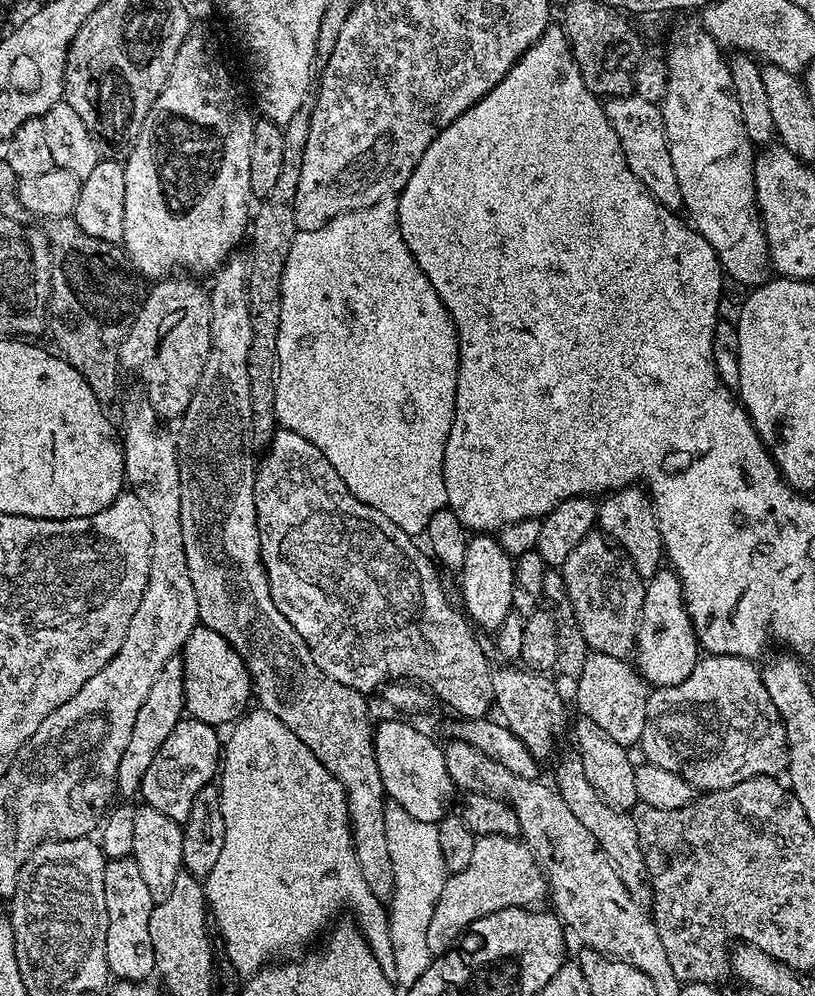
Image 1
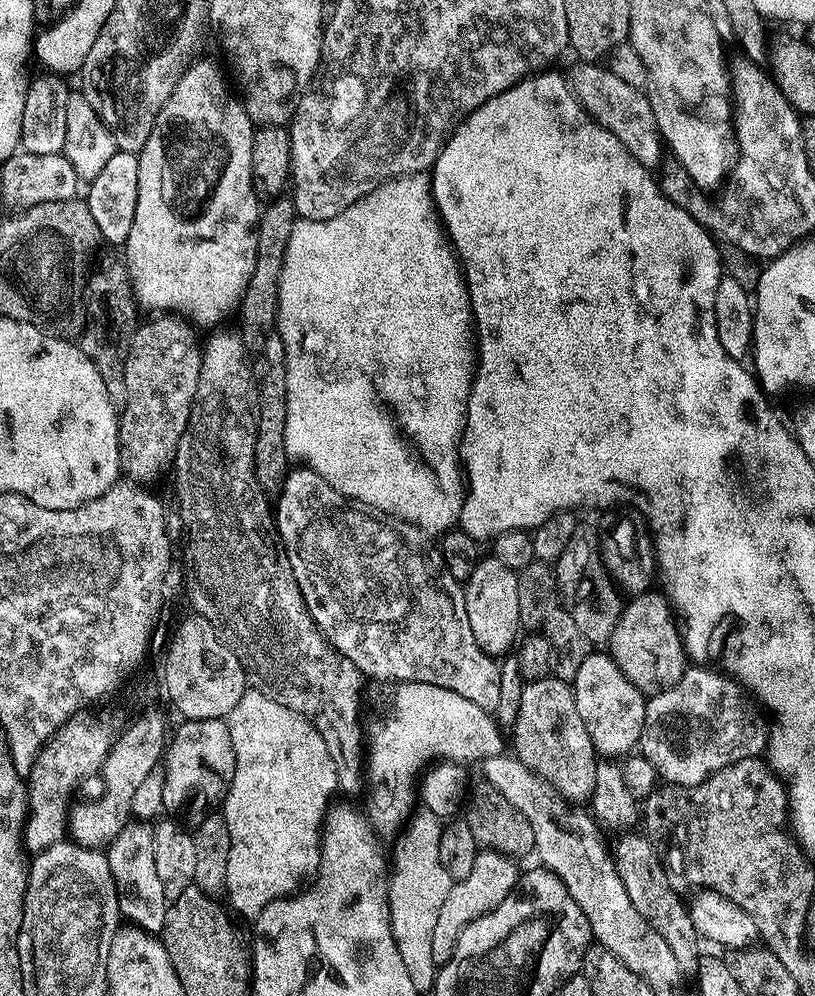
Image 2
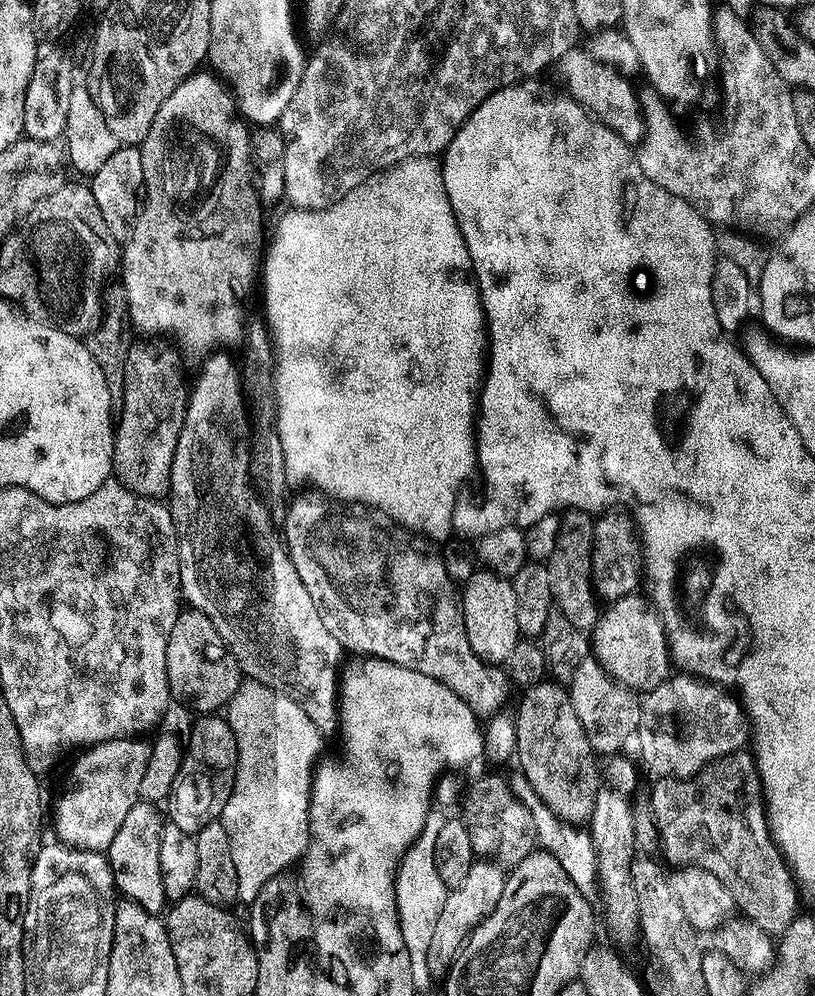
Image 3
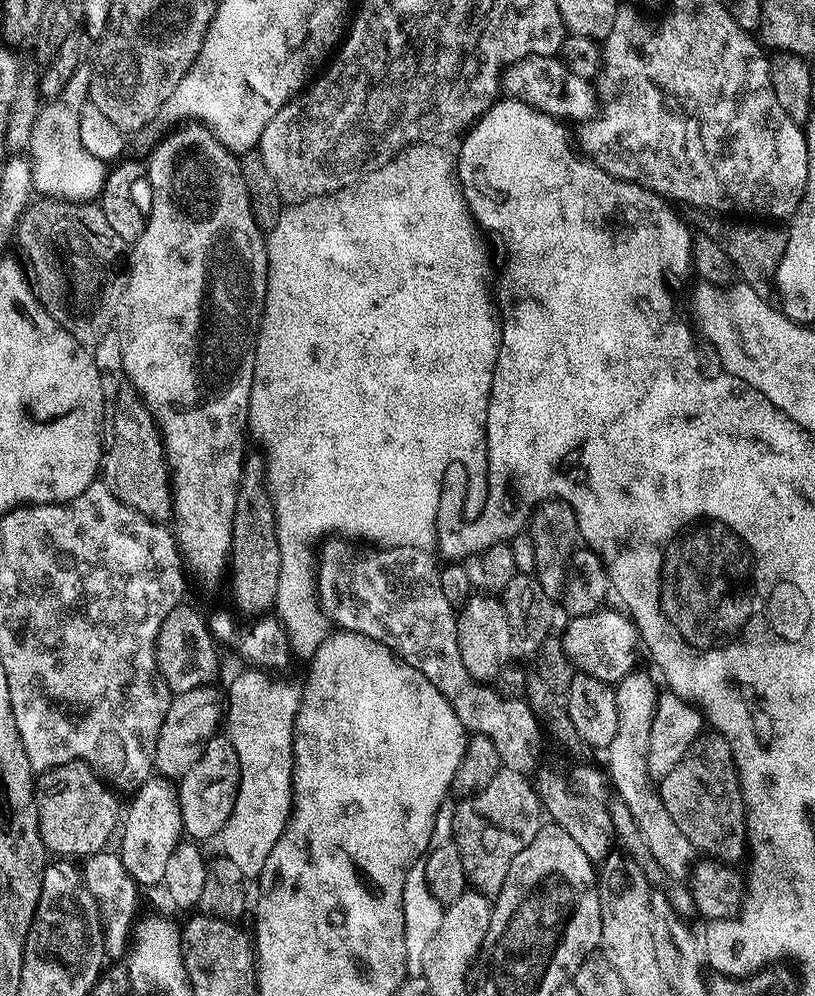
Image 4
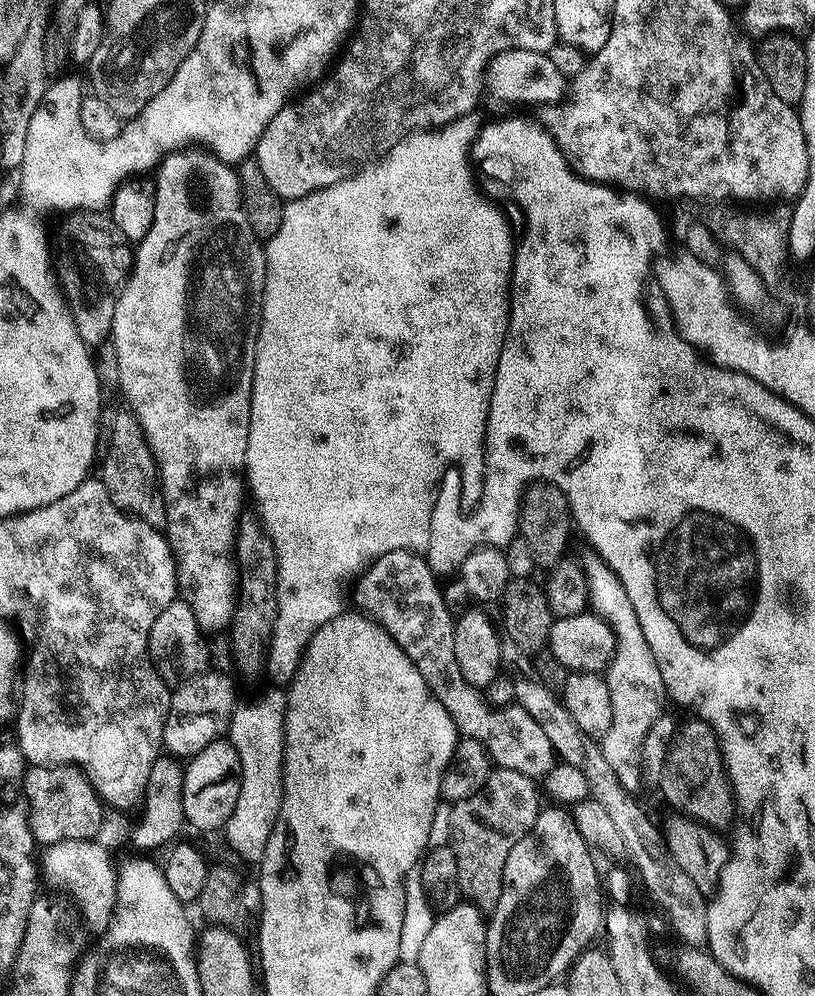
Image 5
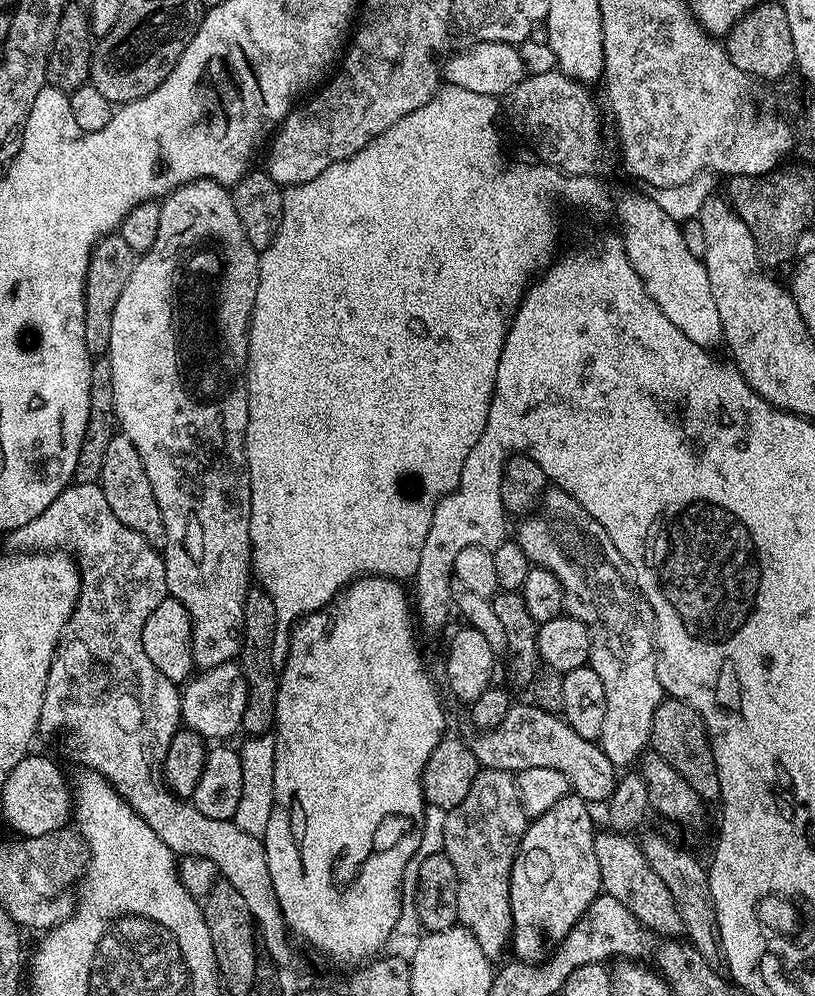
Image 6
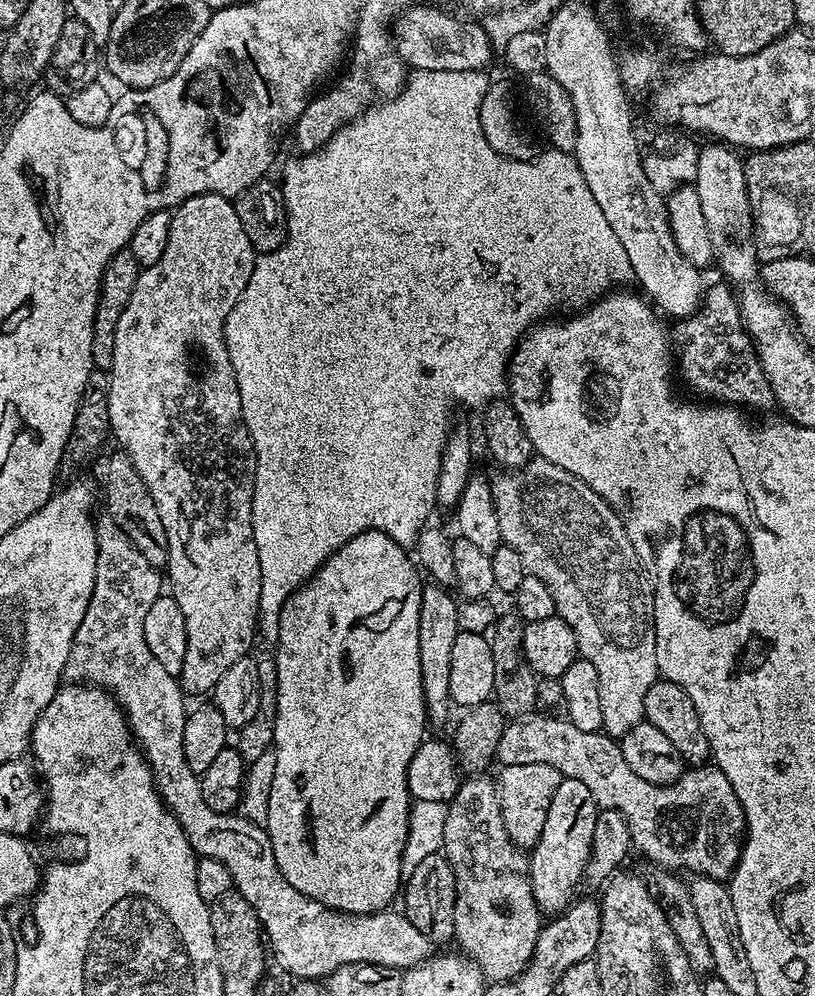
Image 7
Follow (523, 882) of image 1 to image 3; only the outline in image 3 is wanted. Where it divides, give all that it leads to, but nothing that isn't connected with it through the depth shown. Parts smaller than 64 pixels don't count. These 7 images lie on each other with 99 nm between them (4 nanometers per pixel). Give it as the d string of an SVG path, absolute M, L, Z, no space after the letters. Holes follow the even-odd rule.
M473 862L470 874L466 874L466 878L462 878L462 882L458 882L458 886L449 891L438 922L435 923L434 934L431 935L430 950L427 951L427 965L434 978L449 975L456 955L460 953L469 936L498 906L498 898L502 898L505 879L505 869L491 862Z

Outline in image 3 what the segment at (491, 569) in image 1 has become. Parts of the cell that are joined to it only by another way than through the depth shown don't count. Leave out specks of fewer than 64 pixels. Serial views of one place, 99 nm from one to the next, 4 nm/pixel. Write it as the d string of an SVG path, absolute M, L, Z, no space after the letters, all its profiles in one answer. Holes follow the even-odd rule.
M478 570L462 588L462 607L466 638L470 638L472 653L493 666L503 665L514 646L522 638L518 630L518 614L514 606L511 579Z

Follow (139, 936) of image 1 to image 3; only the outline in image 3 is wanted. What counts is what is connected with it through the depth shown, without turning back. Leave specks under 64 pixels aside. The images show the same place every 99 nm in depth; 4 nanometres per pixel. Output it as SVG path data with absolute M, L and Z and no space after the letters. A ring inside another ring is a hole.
M137 802L126 814L114 842L106 849L108 867L112 869L112 879L119 891L124 892L133 903L153 914L165 911L166 897L162 886L162 866L160 865L160 839L164 834L166 816L159 812L155 803Z

